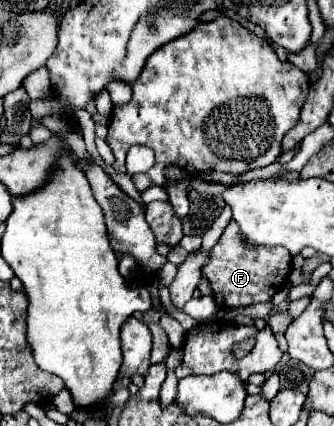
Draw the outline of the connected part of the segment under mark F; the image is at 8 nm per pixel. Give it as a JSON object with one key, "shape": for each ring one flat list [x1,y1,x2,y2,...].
{"shape":[[230,221,218,243,212,247,210,263,202,271,212,287,212,295,218,307,248,307,270,301,272,295,284,289,290,265,292,255,286,251,286,247,250,247,238,231,238,223]]}

